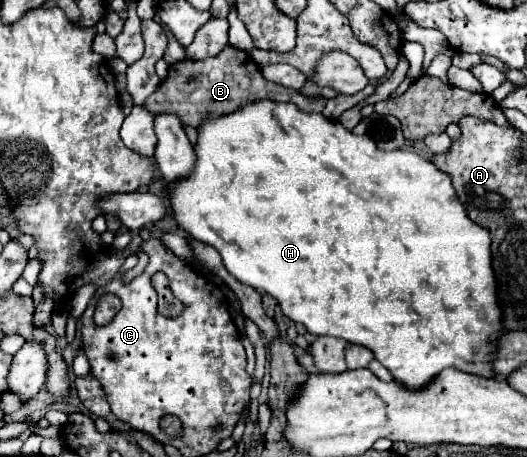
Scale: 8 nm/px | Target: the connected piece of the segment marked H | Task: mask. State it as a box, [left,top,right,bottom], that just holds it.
[166,102,502,388]

